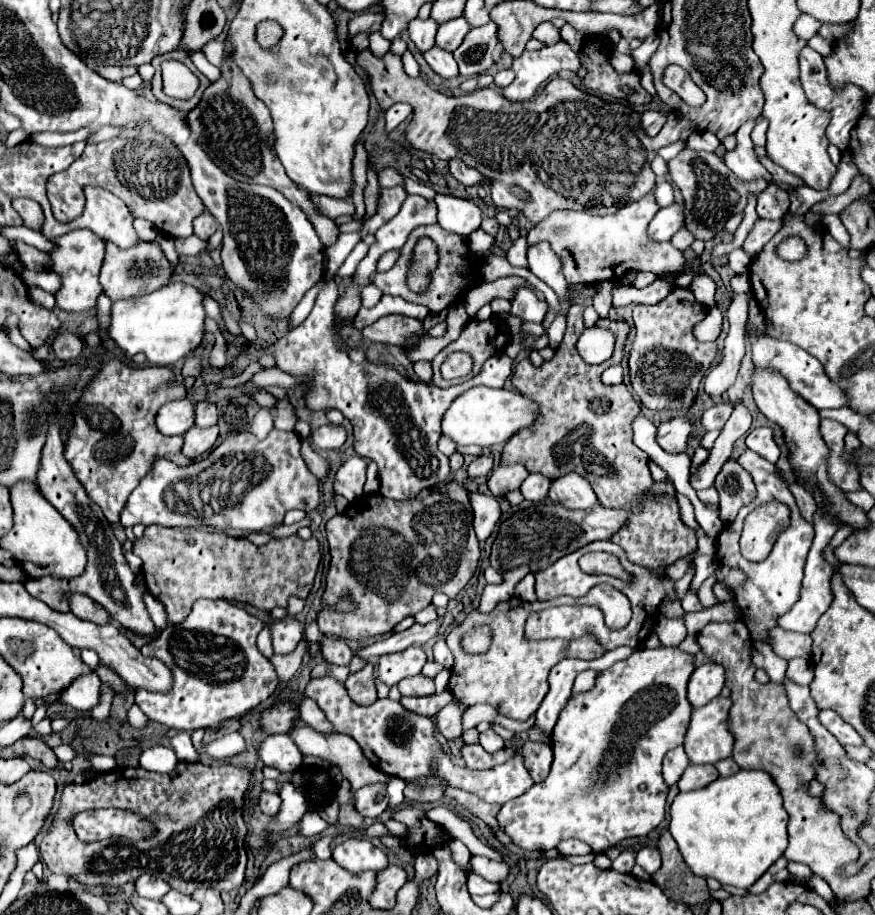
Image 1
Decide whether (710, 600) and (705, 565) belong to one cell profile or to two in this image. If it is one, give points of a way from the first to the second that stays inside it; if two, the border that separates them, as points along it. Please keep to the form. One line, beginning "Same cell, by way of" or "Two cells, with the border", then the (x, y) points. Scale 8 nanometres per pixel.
Two cells, with the border (697, 594), (699, 592), (700, 586), (702, 585), (702, 582), (704, 582), (706, 578), (715, 575)

